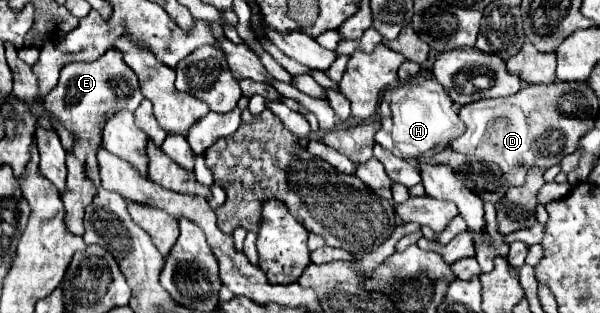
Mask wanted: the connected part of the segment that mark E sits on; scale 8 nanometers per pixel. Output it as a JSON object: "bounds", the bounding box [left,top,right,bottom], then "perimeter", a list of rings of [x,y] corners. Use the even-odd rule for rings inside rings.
{"bounds":[44,48,142,236],"perimeter":[[[110,48],[104,52],[98,60],[94,62],[70,62],[62,68],[60,80],[56,88],[44,98],[44,106],[54,118],[66,126],[74,136],[76,136],[76,146],[72,152],[67,152],[67,178],[66,190],[60,194],[64,208],[66,208],[66,226],[74,236],[84,234],[82,218],[84,218],[84,208],[92,202],[94,190],[100,184],[98,176],[98,164],[96,164],[96,146],[102,142],[102,124],[106,116],[118,112],[118,110],[130,110],[134,112],[138,104],[142,102],[142,92],[138,84],[138,76],[134,74],[132,68],[126,66],[122,60],[122,52]]]}

